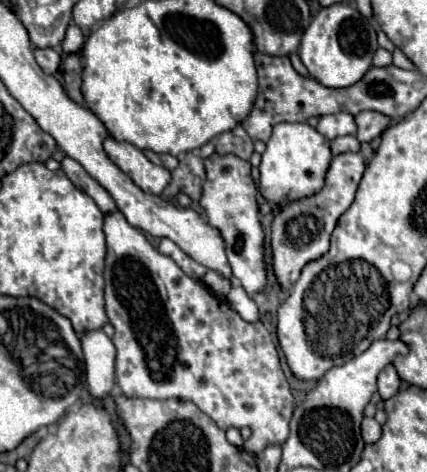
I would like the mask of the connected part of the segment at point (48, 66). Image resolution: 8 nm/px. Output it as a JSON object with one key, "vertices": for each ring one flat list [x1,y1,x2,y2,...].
{"vertices":[[34,47,34,57,36,57,38,65,42,67,42,71,48,73,48,75,54,75,60,69,62,59,60,59,60,53,54,47,46,47,46,49]]}

